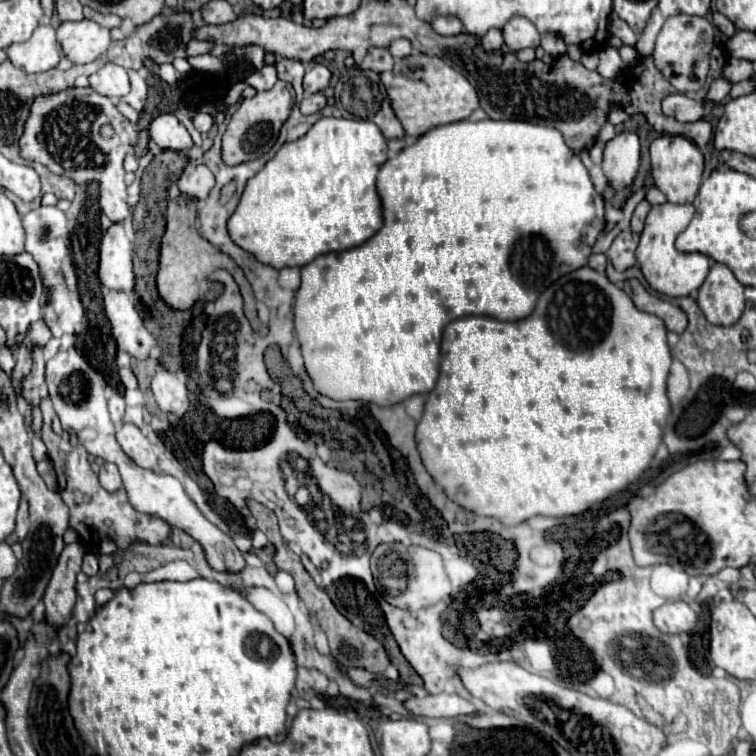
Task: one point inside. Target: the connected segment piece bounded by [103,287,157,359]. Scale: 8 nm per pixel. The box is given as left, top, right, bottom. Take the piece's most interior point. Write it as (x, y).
(128, 328)

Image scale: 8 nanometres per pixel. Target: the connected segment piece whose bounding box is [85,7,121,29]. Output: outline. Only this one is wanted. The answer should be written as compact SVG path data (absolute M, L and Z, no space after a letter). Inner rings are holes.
M89 7L85 9L85 17L95 21L95 23L99 23L99 25L103 25L103 27L107 27L107 29L121 27L121 17L117 17L117 15L103 15L103 13L97 13L97 11L89 9Z

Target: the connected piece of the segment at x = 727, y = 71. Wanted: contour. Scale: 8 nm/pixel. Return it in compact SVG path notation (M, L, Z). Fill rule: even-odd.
M729 59L727 65L721 71L721 77L731 81L731 83L739 83L743 79L749 79L749 75L755 71L755 65L743 59Z

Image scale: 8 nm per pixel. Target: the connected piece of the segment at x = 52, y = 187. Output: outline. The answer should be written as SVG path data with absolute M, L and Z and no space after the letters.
M37 165L37 171L41 175L41 185L43 185L43 193L51 191L55 193L59 199L73 199L75 195L75 183L69 177L61 177L51 173L49 169L45 169L43 165Z

